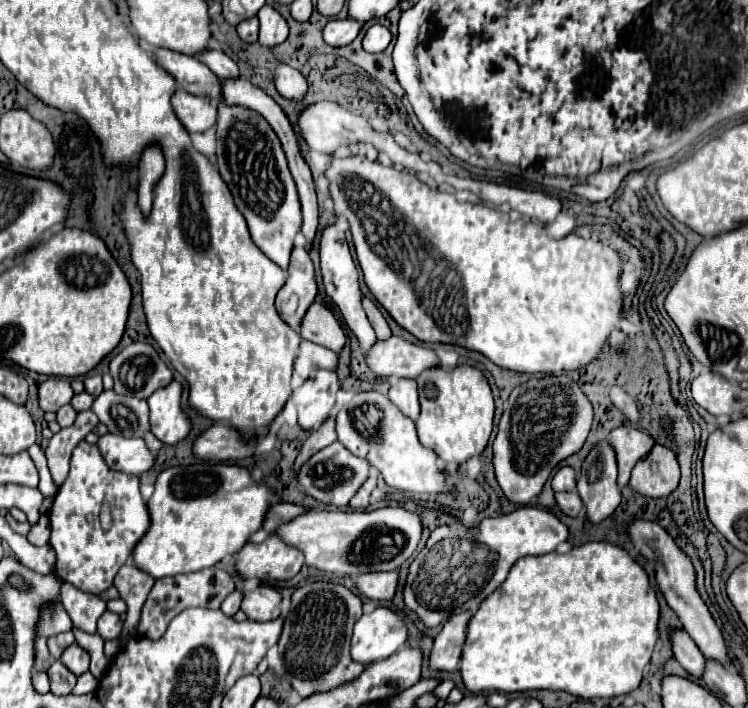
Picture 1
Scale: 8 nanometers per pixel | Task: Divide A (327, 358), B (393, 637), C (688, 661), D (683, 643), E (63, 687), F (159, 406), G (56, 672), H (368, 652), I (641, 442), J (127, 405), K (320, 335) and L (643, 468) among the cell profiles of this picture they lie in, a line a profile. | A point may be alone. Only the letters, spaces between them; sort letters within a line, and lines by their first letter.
A
B H
C D
E G
F
I
J
K
L

